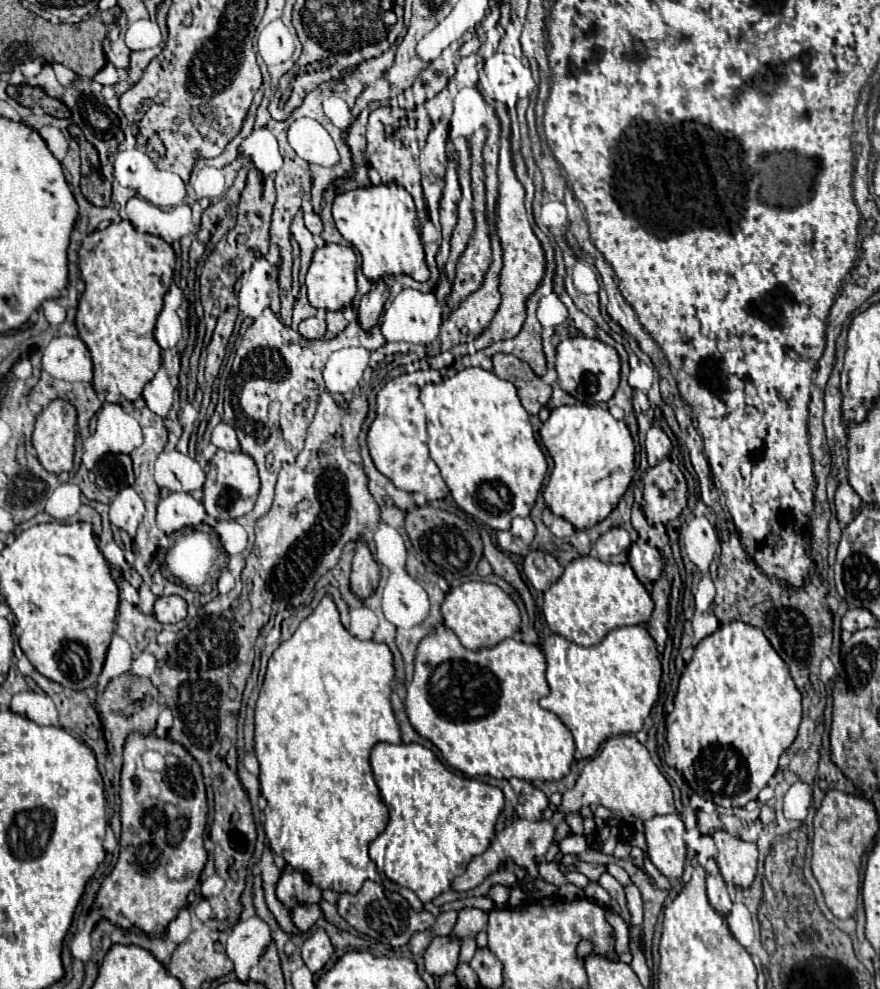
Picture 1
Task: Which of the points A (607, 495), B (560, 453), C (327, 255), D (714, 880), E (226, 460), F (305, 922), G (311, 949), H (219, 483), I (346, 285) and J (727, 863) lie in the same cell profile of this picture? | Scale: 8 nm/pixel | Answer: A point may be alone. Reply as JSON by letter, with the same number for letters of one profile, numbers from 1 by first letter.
{"A":1,"B":1,"C":2,"D":3,"E":4,"F":5,"G":6,"H":4,"I":2,"J":7}

